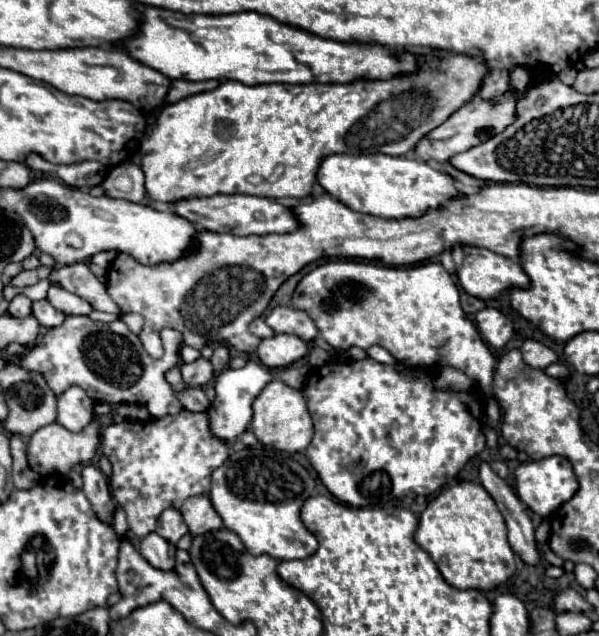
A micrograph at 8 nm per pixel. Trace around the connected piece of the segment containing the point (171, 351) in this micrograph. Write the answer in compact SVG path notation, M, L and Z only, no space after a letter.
M71 315L61 327L49 329L45 333L45 343L35 345L17 363L31 373L43 375L51 391L59 397L69 387L81 387L93 401L119 403L141 403L153 417L177 415L183 411L175 389L167 383L165 373L179 363L181 335L177 331L165 329L163 347L165 355L153 359L143 349L139 337L129 331L129 327L117 319L113 323L97 323L89 317Z

